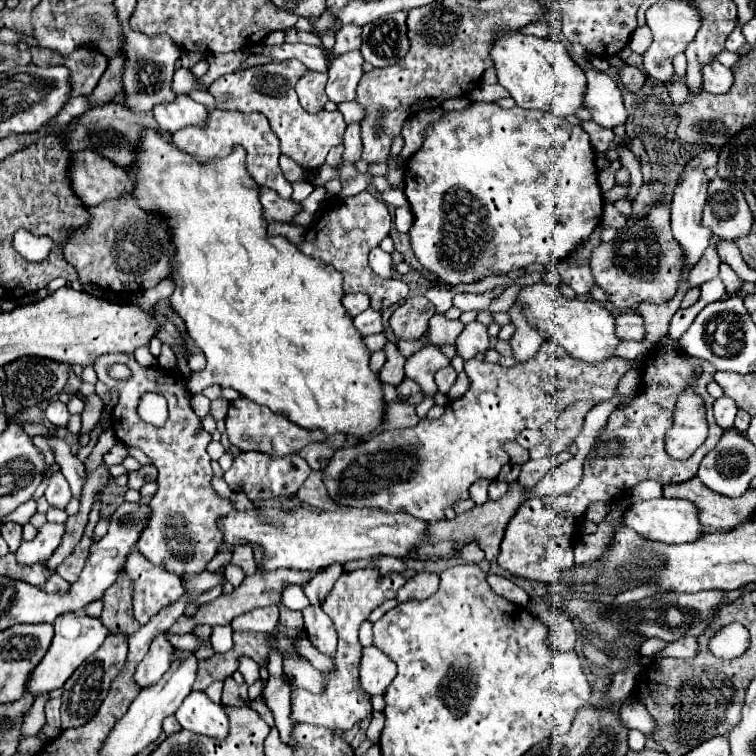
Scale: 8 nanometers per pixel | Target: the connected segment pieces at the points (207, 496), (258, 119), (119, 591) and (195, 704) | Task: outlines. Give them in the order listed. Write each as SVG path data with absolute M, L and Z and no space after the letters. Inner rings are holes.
M112 354L112 356L102 356L100 360L96 360L94 370L98 374L98 380L102 380L108 388L118 388L120 390L120 400L112 410L112 428L116 438L132 448L140 448L158 468L158 492L150 502L152 508L152 524L148 524L144 536L140 536L140 544L136 544L138 552L142 552L152 564L164 564L164 568L170 568L170 572L176 572L178 576L192 576L198 572L204 572L206 564L216 556L218 548L220 548L220 530L216 528L216 520L220 516L226 516L228 512L234 510L234 506L226 500L220 498L212 488L210 488L210 480L212 480L212 466L210 466L210 456L206 452L206 446L210 444L210 434L206 430L198 432L200 422L190 406L192 394L186 390L186 382L184 378L178 376L176 370L162 370L162 368L144 368L140 366L134 356L122 356L122 354ZM112 364L126 364L132 372L132 376L128 380L112 380L108 376L108 366ZM146 392L154 392L154 394L162 394L168 402L168 420L162 428L156 428L148 422L144 422L138 414L138 402L140 396Z
M210 110L208 116L208 128L182 128L182 132L172 134L172 144L194 156L198 164L206 164L214 158L224 158L232 152L234 146L242 146L246 150L246 170L248 174L256 180L258 186L266 186L274 190L278 196L290 200L292 198L292 186L284 178L280 166L278 166L278 156L280 156L280 142L276 140L276 134L270 130L268 120L258 114L242 114L242 112L224 112L224 110Z
M120 572L120 580L108 588L104 594L102 602L102 616L100 620L110 632L124 632L124 634L134 634L140 624L136 624L136 618L132 616L132 598L130 598L130 584L124 580L124 572Z
M190 692L176 712L176 720L184 730L204 734L216 740L228 736L228 716L220 704L214 704L204 692Z

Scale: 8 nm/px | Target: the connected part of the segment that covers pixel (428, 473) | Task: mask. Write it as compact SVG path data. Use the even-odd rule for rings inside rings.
M548 340L540 346L536 360L528 360L524 368L502 368L498 364L486 364L476 358L464 364L464 372L470 378L468 392L450 402L444 408L444 414L438 420L420 420L416 428L396 428L384 430L372 436L366 442L356 446L344 446L338 450L328 466L322 470L322 478L328 494L334 502L348 508L376 508L388 514L408 512L410 516L434 524L444 518L444 508L452 506L456 498L468 498L468 486L480 478L496 480L500 468L510 462L508 454L502 448L504 440L516 440L516 436L526 428L540 428L546 422L558 416L556 402L566 408L578 400L596 400L604 402L616 394L618 380L630 370L626 358L608 358L602 364L586 364L576 358L570 358L564 348ZM556 386L562 386L562 394L556 396Z

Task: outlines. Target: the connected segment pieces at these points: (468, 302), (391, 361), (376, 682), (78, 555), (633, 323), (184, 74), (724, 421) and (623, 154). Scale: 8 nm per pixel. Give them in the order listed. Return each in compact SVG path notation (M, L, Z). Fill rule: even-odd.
M496 286L484 294L456 294L454 306L460 310L486 310L488 304L504 292L504 286Z
M388 336L388 344L384 346L384 352L386 352L386 358L388 358L388 360L386 360L386 364L384 364L382 372L380 372L380 378L382 378L382 382L386 382L386 384L398 386L398 384L406 378L406 374L404 374L406 358L398 352L396 342L394 342L392 336Z
M368 646L362 650L362 660L360 660L360 684L364 692L370 696L384 694L390 682L396 676L396 666L384 652L380 652L376 646Z
M100 500L94 504L94 508L92 508L92 512L90 512L90 522L88 522L88 526L86 526L84 538L82 538L80 544L74 548L74 552L56 568L56 572L58 572L66 582L70 582L70 584L78 580L78 576L80 576L80 572L82 572L82 568L84 568L84 562L86 562L86 558L88 558L88 548L90 548L90 544L92 544L92 530L94 530L94 526L96 526L98 518L100 518Z
M624 312L616 316L616 336L620 340L642 340L644 320L638 312Z
M178 68L174 74L174 92L188 94L194 90L198 90L198 86L196 86L196 78L192 76L192 72L186 68Z
M722 396L714 402L714 416L716 416L716 424L722 426L724 430L734 426L734 418L736 418L736 404L732 404L732 400L728 400L728 396Z
M620 144L620 148L618 148L618 154L620 154L620 162L622 162L622 166L630 170L632 188L628 190L628 200L630 200L630 202L634 202L634 200L636 200L636 196L638 196L638 190L640 190L640 186L642 186L640 162L638 162L638 160L634 158L634 154L632 154L626 146L622 146L622 144Z

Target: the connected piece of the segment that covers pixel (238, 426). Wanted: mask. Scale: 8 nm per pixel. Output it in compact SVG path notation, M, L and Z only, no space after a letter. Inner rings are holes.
M244 398L230 402L226 416L226 434L230 444L236 446L240 452L262 452L274 458L298 454L306 444L320 442L326 438L322 432L304 432L304 428L296 428L296 424L284 420L284 416L268 412L268 408L260 408L258 404L252 404Z

